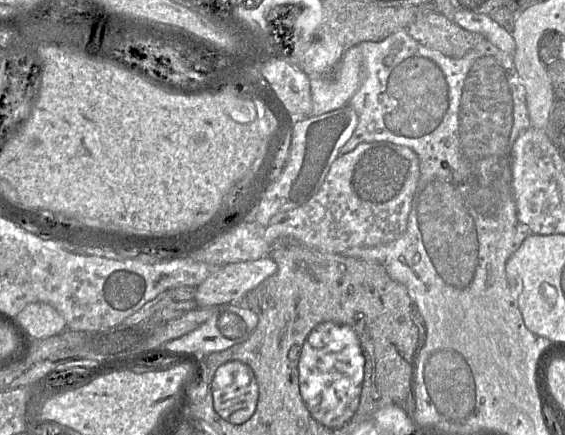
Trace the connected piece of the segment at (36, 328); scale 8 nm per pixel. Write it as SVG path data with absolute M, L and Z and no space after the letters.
M33 302L16 317L32 340L54 336L67 328L64 317L50 304Z

